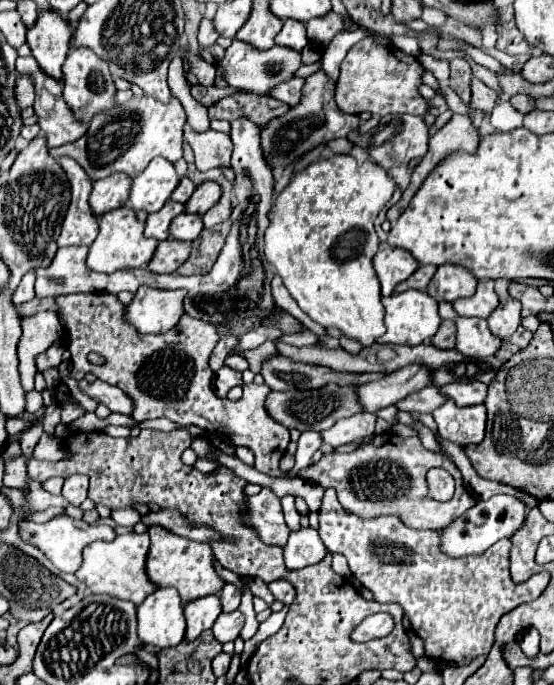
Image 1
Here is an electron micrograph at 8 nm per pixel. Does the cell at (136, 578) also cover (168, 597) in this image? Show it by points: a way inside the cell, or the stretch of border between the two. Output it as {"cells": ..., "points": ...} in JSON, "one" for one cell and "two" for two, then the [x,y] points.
{"cells":"two","points":[[137,607],[146,599],[146,596],[148,596],[148,594],[151,594],[157,588]]}

